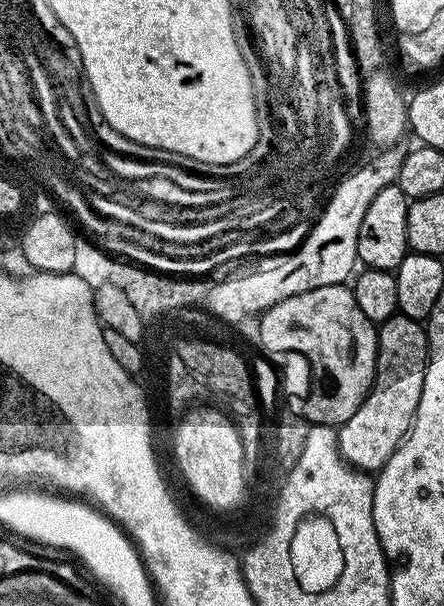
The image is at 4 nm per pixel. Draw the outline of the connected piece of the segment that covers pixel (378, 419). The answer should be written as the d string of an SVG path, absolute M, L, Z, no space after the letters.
M399 312L379 323L376 336L376 375L372 378L372 386L368 389L368 395L364 402L350 416L350 420L340 423L336 439L340 445L340 454L349 466L355 470L365 472L379 472L394 456L394 452L412 428L412 422L418 412L418 400L422 400L422 384L426 380L426 368L428 367L428 332L423 321L411 318Z

